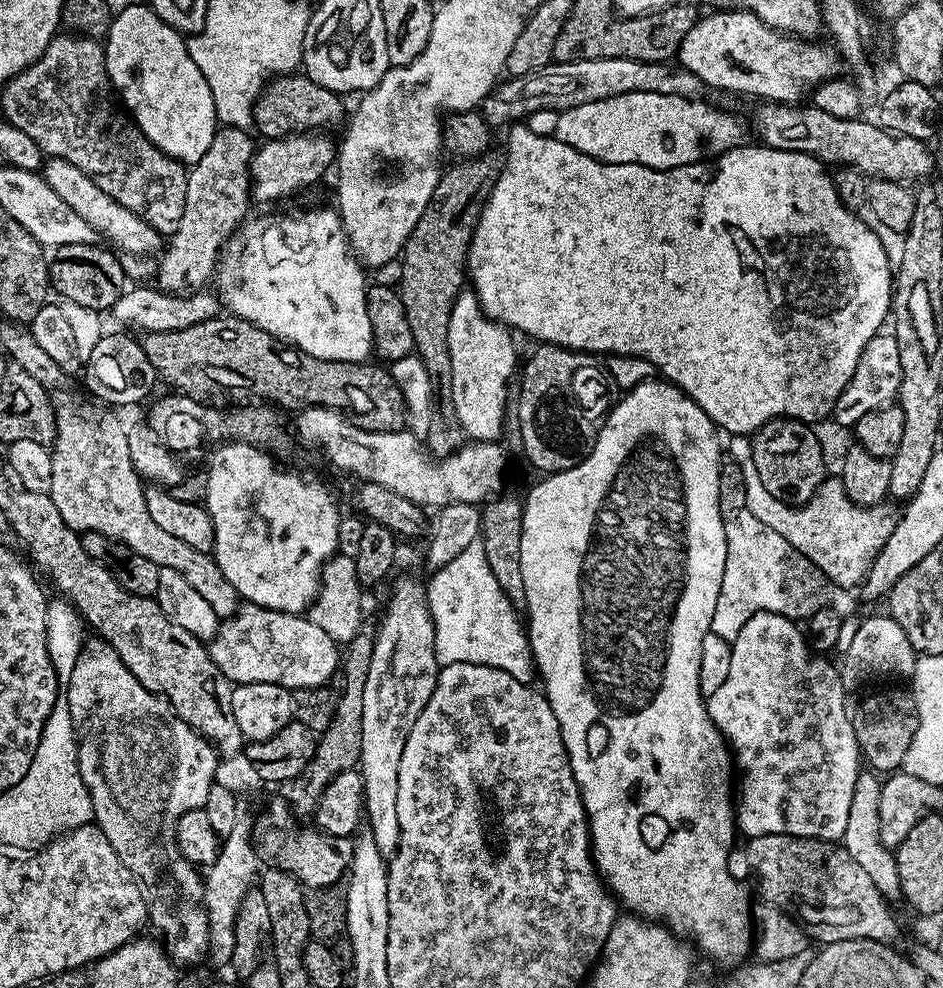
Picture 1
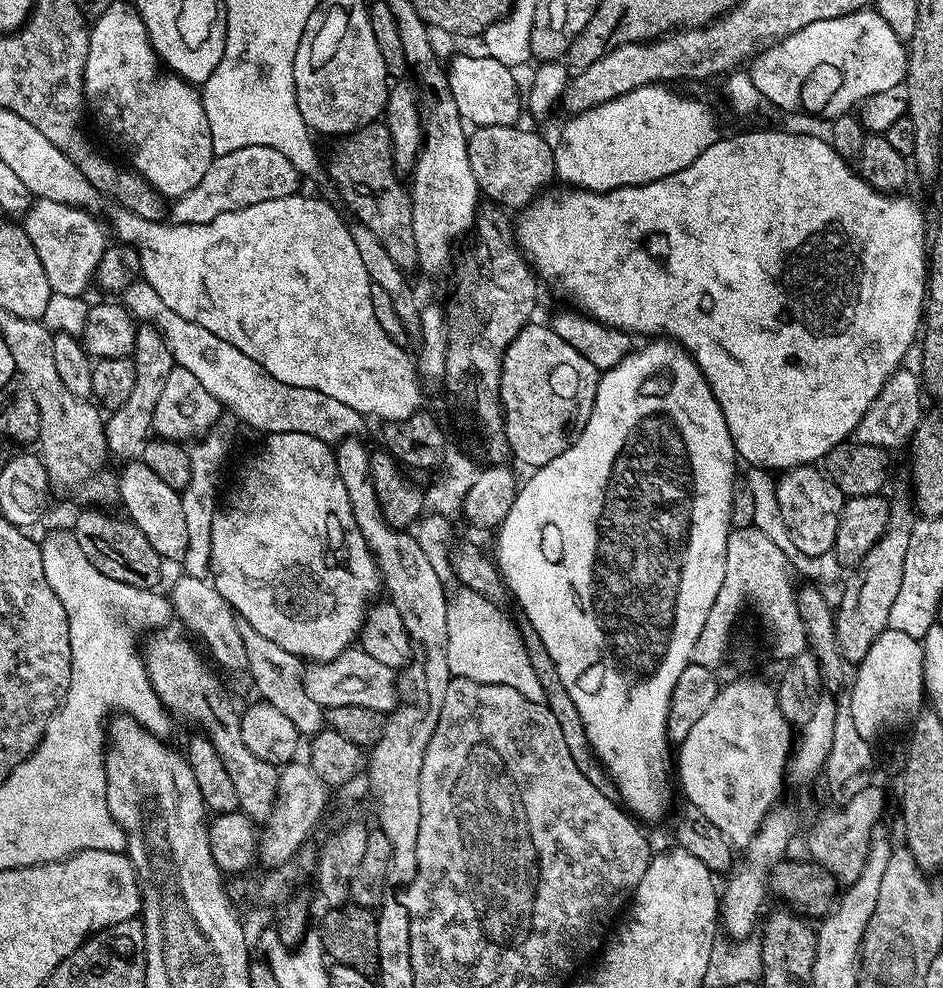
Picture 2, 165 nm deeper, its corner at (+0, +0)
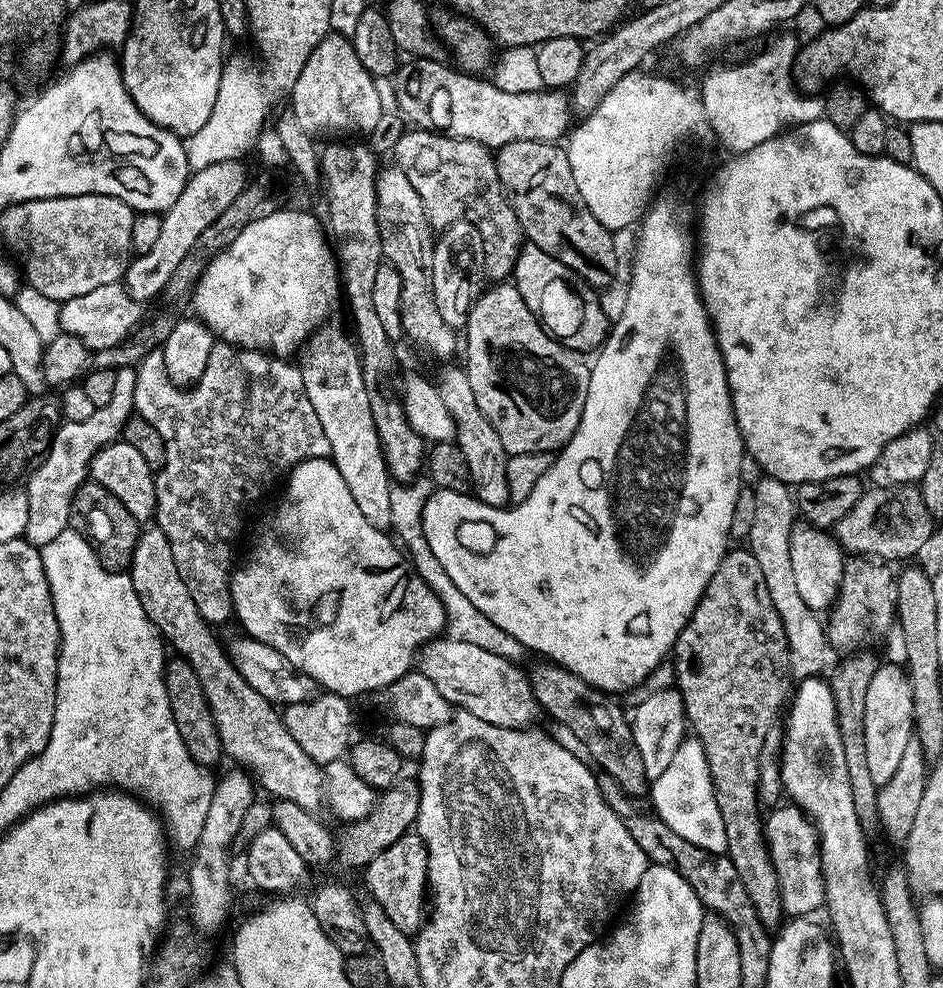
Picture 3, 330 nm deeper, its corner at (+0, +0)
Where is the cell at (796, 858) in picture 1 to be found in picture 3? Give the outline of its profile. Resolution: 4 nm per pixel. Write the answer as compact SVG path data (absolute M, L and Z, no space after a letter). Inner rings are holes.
M543 662L527 669L532 683L532 693L537 705L553 716L556 724L567 726L587 746L592 755L592 764L603 775L614 778L629 796L643 797L649 791L648 772L642 762L642 754L634 742L632 726L626 712L615 704L611 695L599 692L583 680L561 668L559 664Z

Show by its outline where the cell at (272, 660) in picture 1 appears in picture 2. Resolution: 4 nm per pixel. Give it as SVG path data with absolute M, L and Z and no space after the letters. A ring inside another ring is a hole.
M358 646L333 660L309 663L303 673L306 694L310 694L310 698L325 710L334 706L365 706L371 712L387 714L398 706L400 700L395 669L366 654Z

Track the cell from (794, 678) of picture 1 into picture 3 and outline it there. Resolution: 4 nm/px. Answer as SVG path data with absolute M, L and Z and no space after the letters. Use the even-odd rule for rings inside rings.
M685 738L682 746L678 746L678 754L674 754L674 759L670 761L670 766L666 766L666 771L658 774L656 780L651 781L650 797L652 796L651 807L678 838L686 838L686 842L694 842L694 846L702 846L702 850L707 852L723 853L727 849L726 830L724 829L724 815L722 810L718 810L718 798L714 794L714 782L710 778L710 766L704 753L704 748L699 740L695 738Z

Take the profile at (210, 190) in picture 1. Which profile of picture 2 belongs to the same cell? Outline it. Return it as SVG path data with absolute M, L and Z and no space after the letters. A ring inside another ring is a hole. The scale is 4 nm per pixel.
M140 324L137 327L136 345L130 359L134 362L134 386L130 389L130 398L126 398L122 406L111 409L104 426L109 453L115 459L117 456L120 462L139 457L142 446L149 440L154 406L158 406L158 398L166 386L166 378L170 378L174 367L170 346L166 346L162 334L151 324Z

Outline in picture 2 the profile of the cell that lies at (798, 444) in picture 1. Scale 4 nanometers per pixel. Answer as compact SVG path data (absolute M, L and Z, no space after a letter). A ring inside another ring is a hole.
M811 464L789 468L781 476L784 477L776 480L776 497L790 542L794 542L794 546L798 546L798 550L807 556L821 556L833 551L839 515L846 499L842 490L838 490L819 467Z

